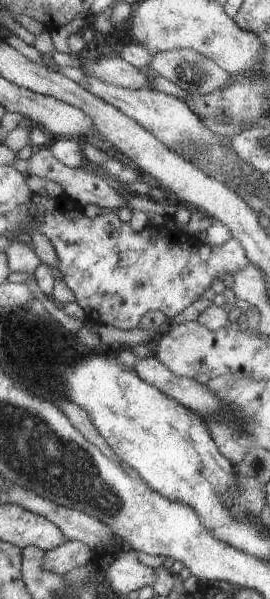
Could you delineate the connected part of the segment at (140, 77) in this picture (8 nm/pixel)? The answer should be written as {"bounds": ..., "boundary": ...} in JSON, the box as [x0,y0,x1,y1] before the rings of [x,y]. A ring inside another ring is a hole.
{"bounds":[84,57,154,89],"boundary":[[[102,57],[96,62],[86,62],[84,72],[96,76],[97,79],[119,87],[131,89],[154,89],[152,79],[140,69],[128,64],[122,57]]]}

